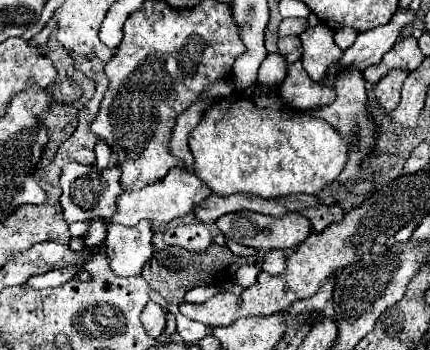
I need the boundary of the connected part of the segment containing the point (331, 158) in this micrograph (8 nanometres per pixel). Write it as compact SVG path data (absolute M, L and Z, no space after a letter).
M259 86L213 104L205 112L205 118L199 122L199 126L191 132L189 148L195 156L195 174L205 180L207 186L219 196L237 192L255 194L261 198L279 198L297 192L317 194L327 184L331 184L347 164L347 146L335 128L331 128L327 122L321 122L319 118L291 112L273 90L265 92Z

